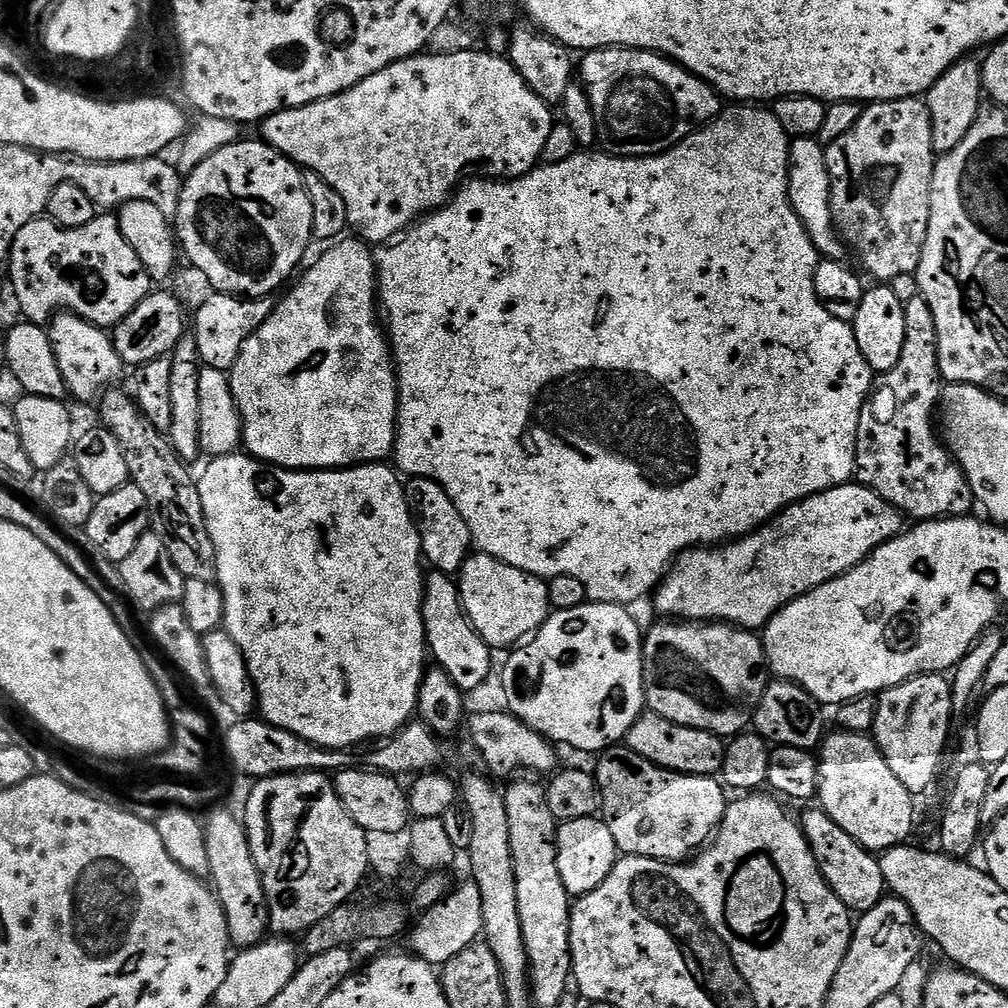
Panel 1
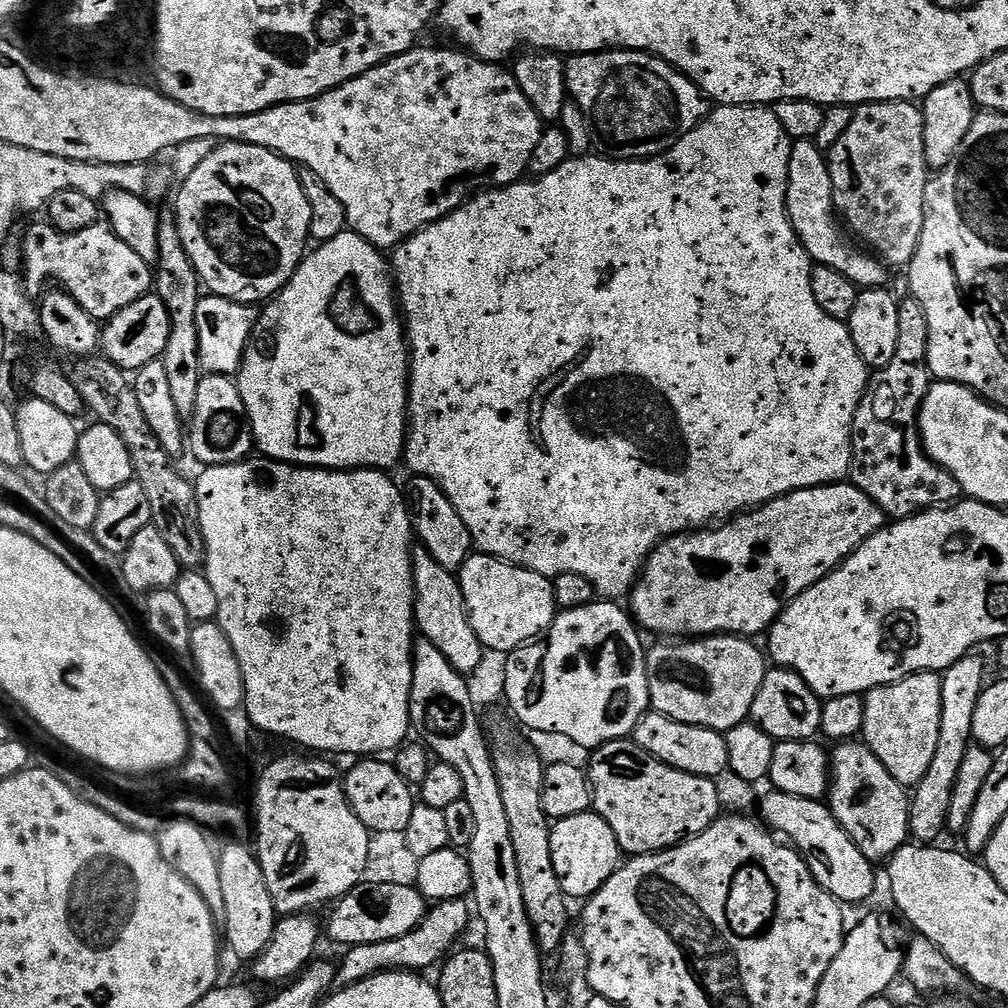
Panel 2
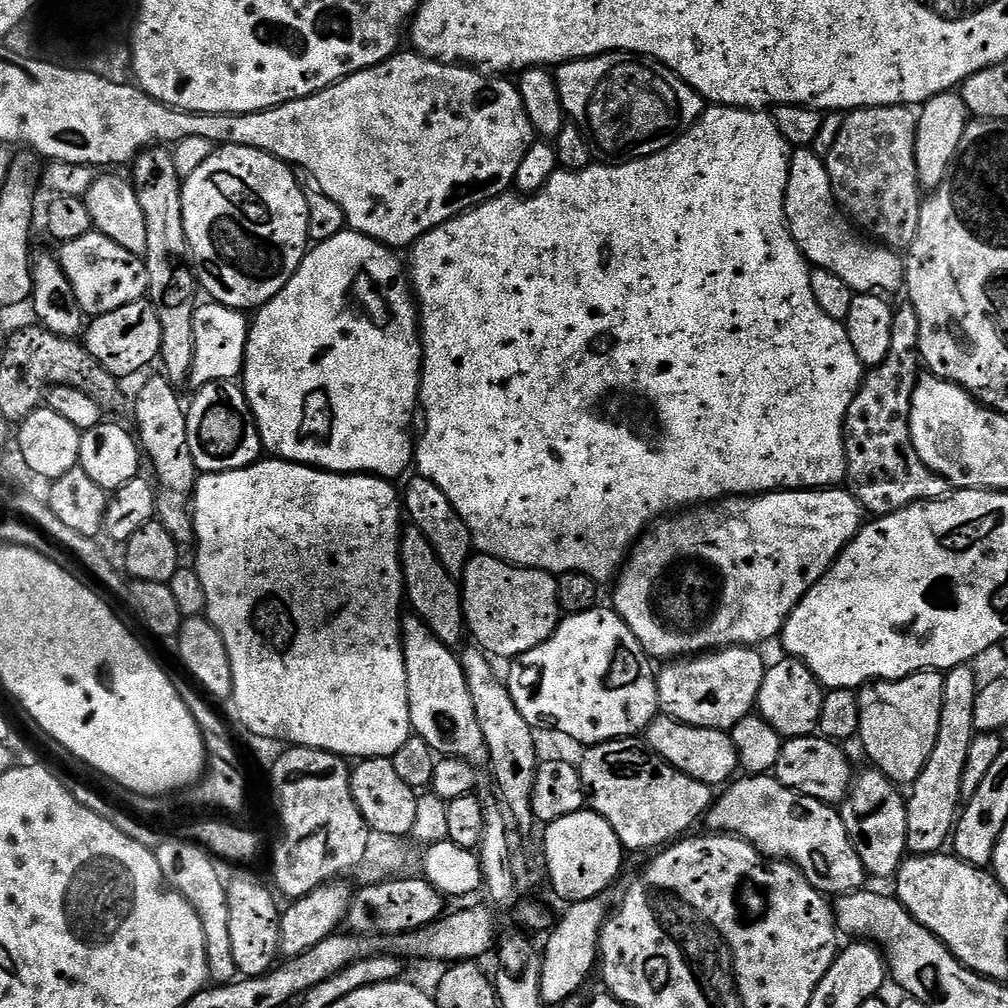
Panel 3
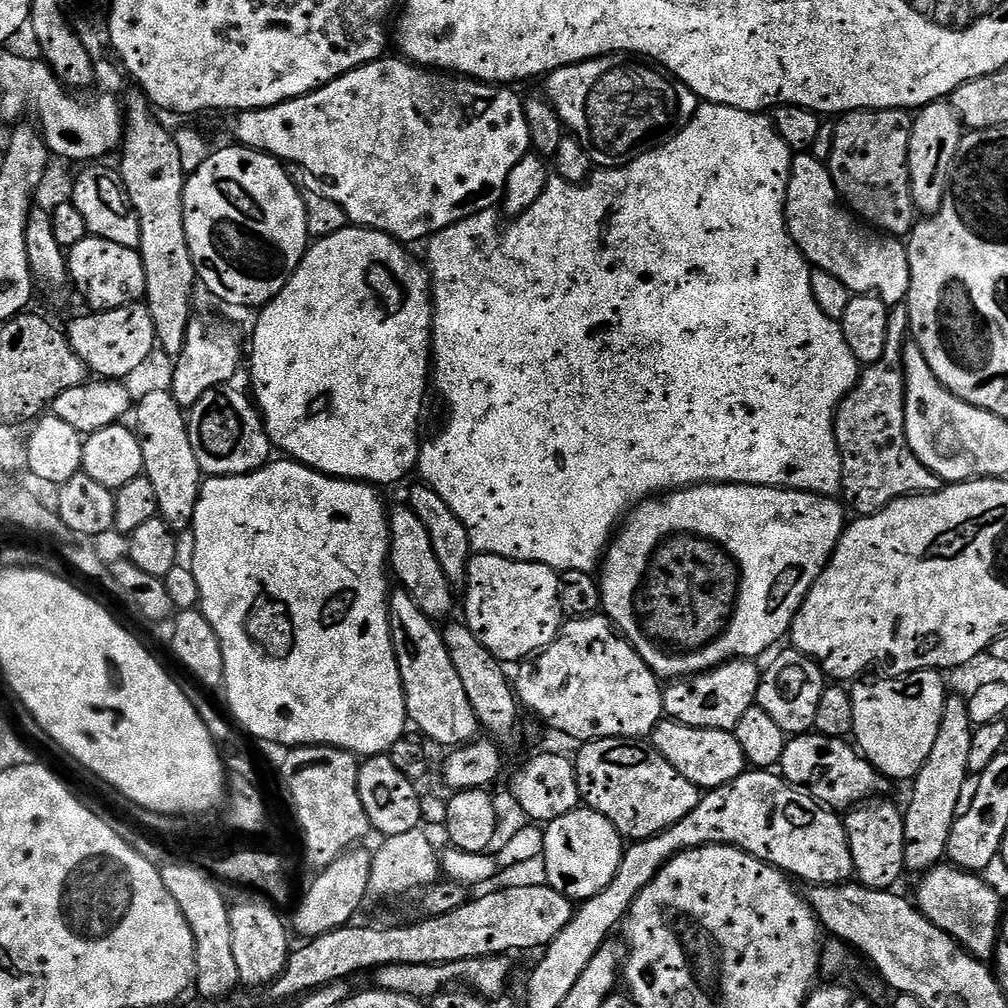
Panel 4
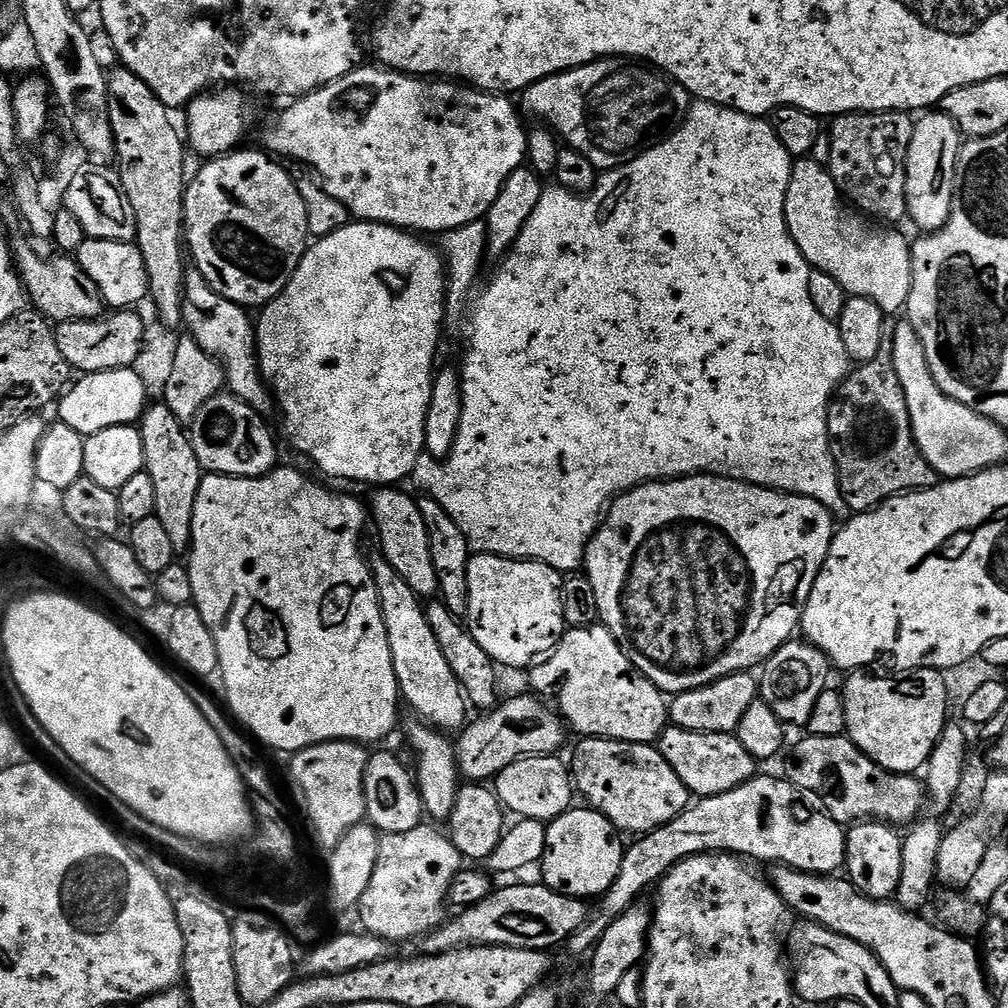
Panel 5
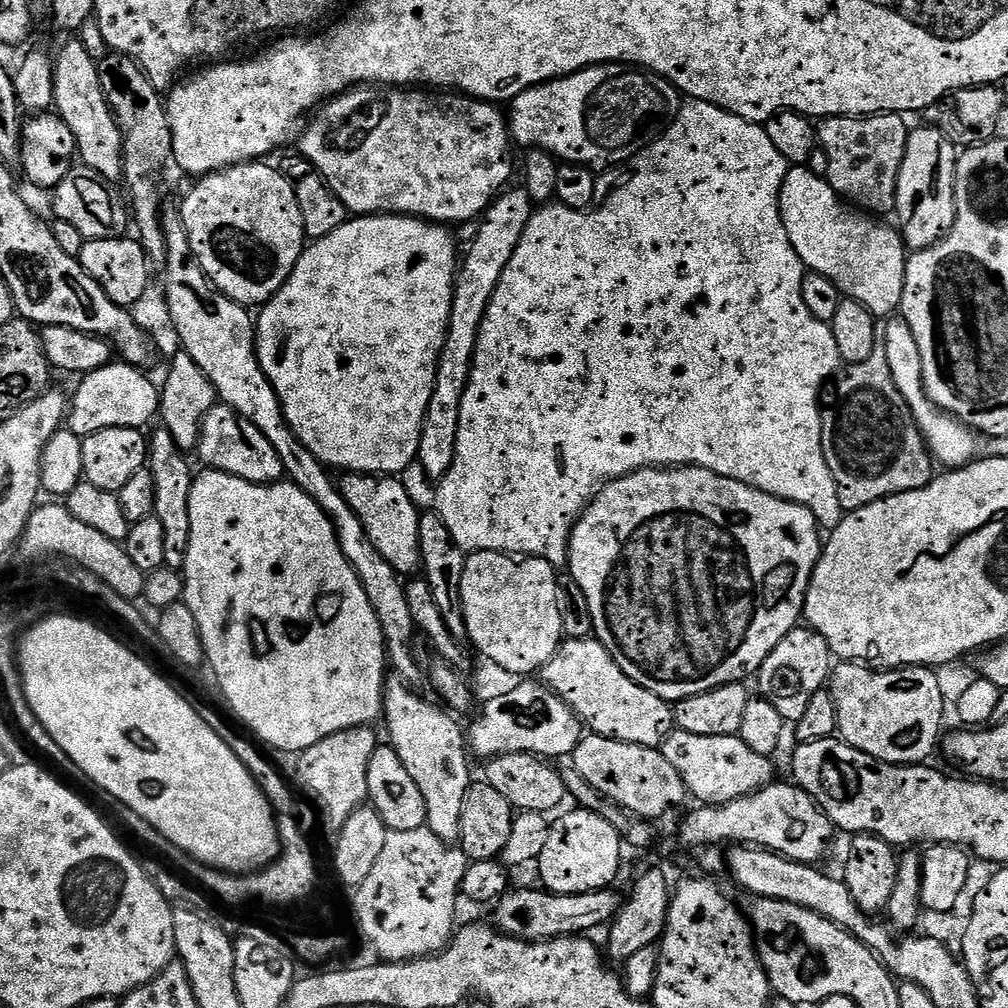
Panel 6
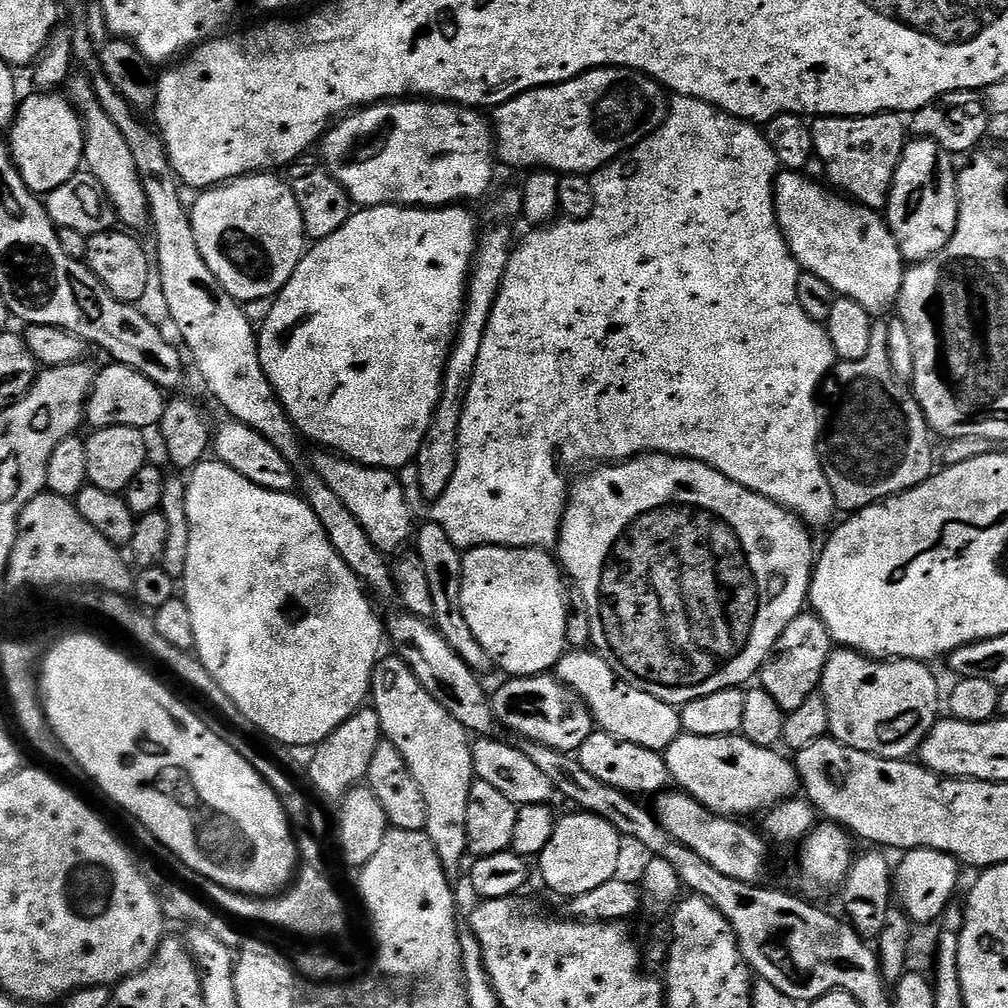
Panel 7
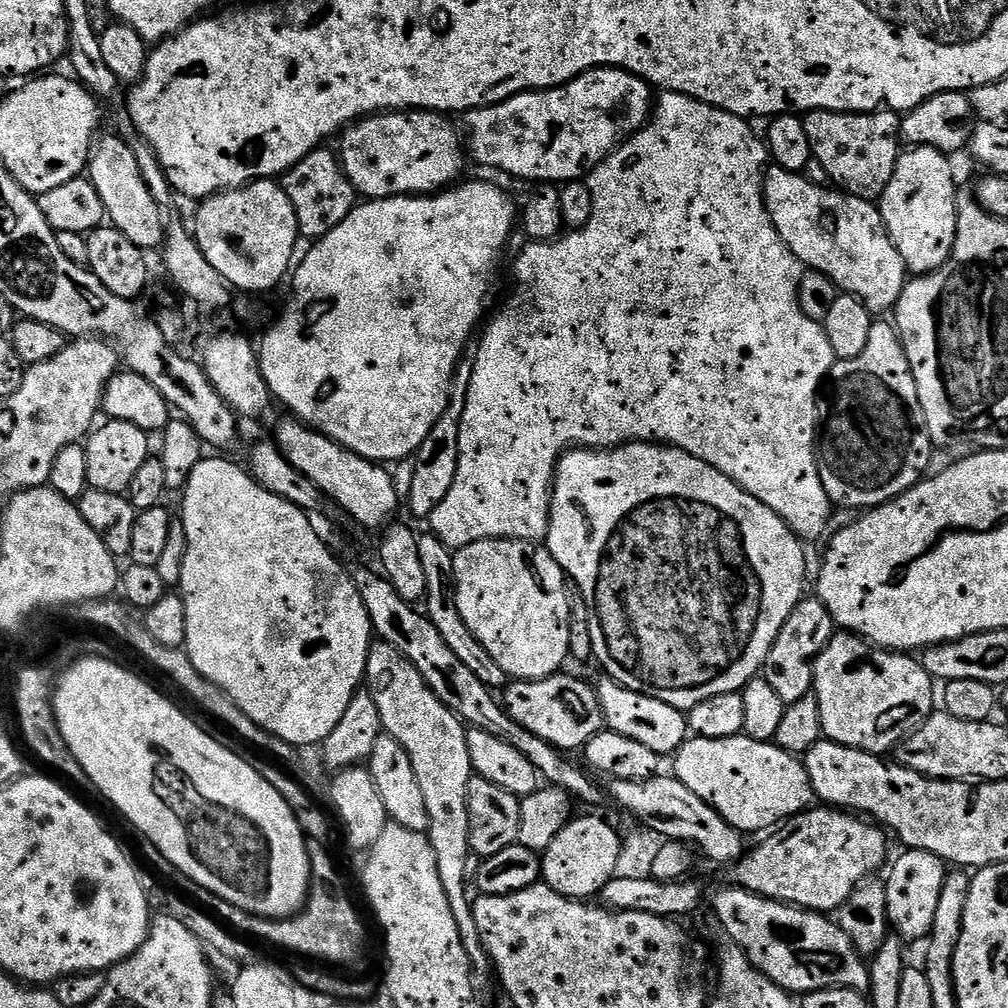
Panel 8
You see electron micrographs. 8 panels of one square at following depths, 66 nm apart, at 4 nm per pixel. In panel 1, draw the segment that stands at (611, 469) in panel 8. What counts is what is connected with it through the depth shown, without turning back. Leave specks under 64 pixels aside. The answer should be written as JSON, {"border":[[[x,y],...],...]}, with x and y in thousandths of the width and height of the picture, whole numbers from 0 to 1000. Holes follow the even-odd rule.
{"border":[[[842,478],[821,484],[784,501],[740,532],[717,542],[695,542],[676,548],[649,584],[651,603],[659,610],[656,612],[670,613],[675,617],[713,617],[739,625],[757,624],[785,595],[839,569],[855,559],[868,544],[893,531],[897,519],[898,513],[890,504],[859,482]]]}

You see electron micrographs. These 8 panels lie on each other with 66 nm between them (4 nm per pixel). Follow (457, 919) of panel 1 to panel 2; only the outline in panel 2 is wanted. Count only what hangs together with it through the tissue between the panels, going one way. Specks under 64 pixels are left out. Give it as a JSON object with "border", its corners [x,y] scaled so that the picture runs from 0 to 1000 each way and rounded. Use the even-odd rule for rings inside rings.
{"border":[[[460,891],[430,896],[424,902],[419,916],[407,927],[399,927],[399,931],[391,931],[387,935],[367,935],[359,938],[346,939],[342,943],[345,945],[342,946],[341,953],[336,953],[332,979],[338,981],[347,976],[357,976],[363,970],[375,967],[376,964],[417,966],[422,963],[420,960],[432,961],[455,938],[452,936],[455,935],[456,928],[464,921],[464,905],[466,909],[466,897]]]}

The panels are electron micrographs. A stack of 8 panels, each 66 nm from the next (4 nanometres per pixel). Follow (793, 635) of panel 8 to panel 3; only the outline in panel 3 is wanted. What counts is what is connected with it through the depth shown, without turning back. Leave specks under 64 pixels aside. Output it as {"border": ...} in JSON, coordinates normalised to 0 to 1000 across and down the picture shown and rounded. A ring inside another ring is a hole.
{"border":[[[777,654],[759,666],[750,693],[752,708],[764,720],[768,720],[768,724],[776,732],[807,729],[813,720],[818,684],[796,656]]]}

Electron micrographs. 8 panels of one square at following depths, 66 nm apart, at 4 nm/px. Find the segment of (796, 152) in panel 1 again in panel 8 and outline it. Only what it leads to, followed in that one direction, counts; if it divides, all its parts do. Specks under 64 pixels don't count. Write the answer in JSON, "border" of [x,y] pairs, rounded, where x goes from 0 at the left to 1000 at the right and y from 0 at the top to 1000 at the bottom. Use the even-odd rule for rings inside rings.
{"border":[[[766,165],[758,173],[758,203],[776,240],[780,240],[787,255],[799,267],[819,272],[834,291],[849,294],[866,312],[877,312],[880,306],[881,309],[888,307],[899,281],[899,267],[895,252],[891,252],[887,240],[883,240],[875,212],[866,199],[840,193],[816,183],[806,183],[793,171]]]}

